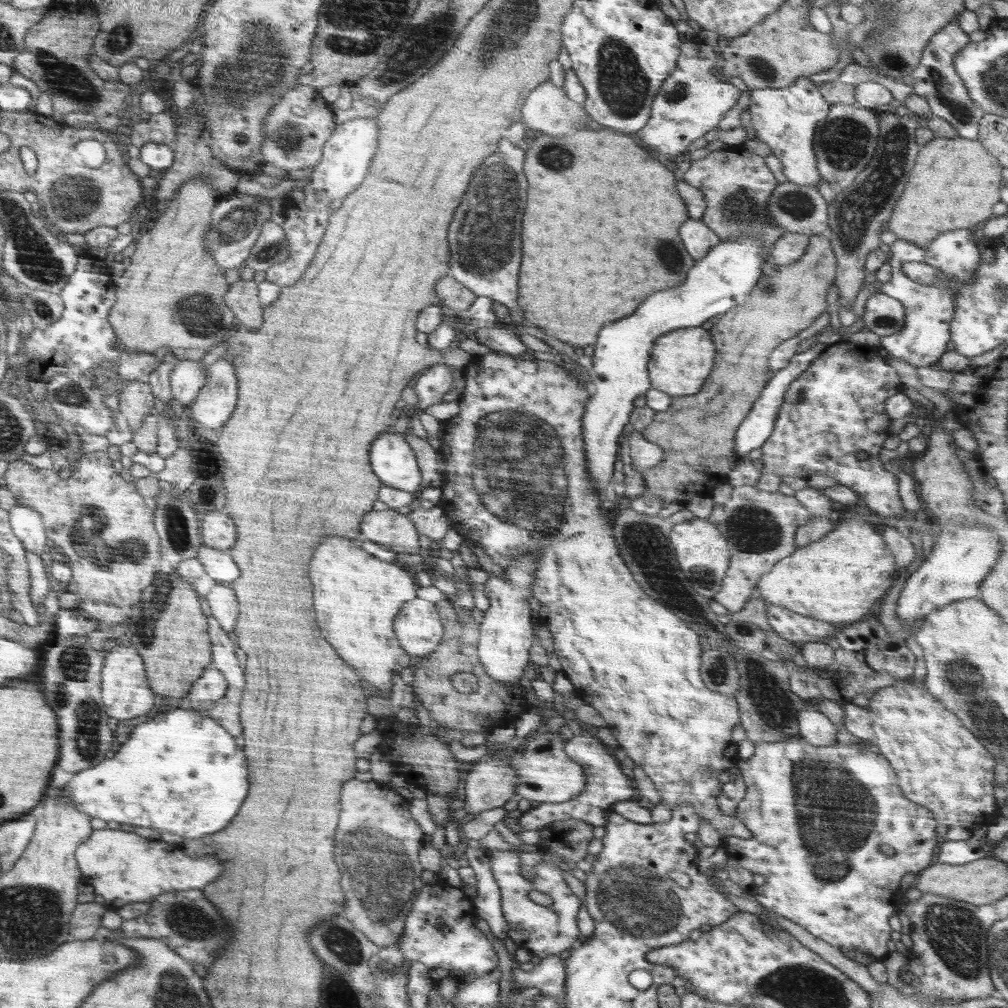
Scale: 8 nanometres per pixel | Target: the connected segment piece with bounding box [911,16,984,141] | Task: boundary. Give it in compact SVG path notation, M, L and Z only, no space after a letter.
M958 16L953 18L928 41L922 50L918 66L912 71L911 76L914 79L914 84L912 84L914 93L925 98L930 106L931 115L945 119L956 130L959 137L978 141L979 123L984 112L968 95L964 80L956 74L953 65L954 55L970 41L968 34L959 27Z

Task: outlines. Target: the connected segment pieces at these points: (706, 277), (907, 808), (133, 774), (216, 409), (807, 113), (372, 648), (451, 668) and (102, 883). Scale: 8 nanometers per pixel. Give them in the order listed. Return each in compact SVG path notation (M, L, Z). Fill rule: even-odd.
M742 235L726 242L719 242L706 253L704 258L695 261L687 274L688 278L685 278L685 281L676 290L662 290L662 292L652 294L632 316L618 320L616 324L608 324L600 330L598 342L593 345L592 361L594 365L589 370L592 395L589 397L582 417L585 465L595 489L602 491L617 475L614 470L614 462L618 458L624 425L629 422L630 413L635 407L634 399L644 395L651 388L647 366L650 362L654 341L659 336L670 333L671 330L701 326L712 316L718 317L738 306L752 292L758 279L762 276L762 265L769 261L771 261L771 256L765 260L765 250L754 235Z
M792 737L782 742L758 741L754 745L754 754L749 759L742 759L737 763L746 785L746 793L744 798L738 801L733 816L744 824L749 832L752 832L752 838L742 839L730 836L722 845L728 856L735 857L740 868L747 868L754 874L762 874L766 877L766 883L763 886L750 886L749 894L754 896L766 909L780 913L780 916L795 922L816 938L821 938L824 942L835 946L844 956L858 964L866 967L871 962L883 960L889 953L886 944L891 939L890 933L893 931L888 920L890 920L890 916L896 915L904 905L900 880L904 874L909 872L918 874L931 865L931 857L934 854L936 843L938 843L936 820L924 806L918 806L918 804L906 800L906 797L900 792L900 788L896 786L896 772L890 768L890 764L882 756L862 750L858 744L848 746L844 741L838 741L832 746L812 746L801 737ZM880 846L891 846L896 853L888 856L880 851Z
M170 710L166 714L160 714L156 718L152 718L150 722L144 722L140 726L136 726L128 737L128 742L123 742L115 746L114 758L105 758L100 764L92 766L92 768L73 773L70 781L63 786L63 792L71 798L71 802L75 802L75 806L79 810L83 810L86 814L90 814L91 818L101 818L110 822L120 822L120 824L136 824L136 826L144 826L144 828L154 828L154 830L166 830L166 832L174 832L180 834L184 838L200 838L212 832L218 832L222 828L228 826L228 822L238 814L242 800L248 796L248 768L246 768L246 756L244 752L236 746L234 736L230 736L220 724L216 724L212 718L201 716L200 713L193 710Z
M220 358L208 366L207 382L199 390L199 394L195 400L187 408L188 418L198 420L206 428L220 428L230 418L230 414L234 412L236 400L238 400L238 378L234 374L232 364Z
M800 77L787 88L756 90L749 92L749 96L751 125L757 138L768 145L772 155L782 164L782 172L787 181L816 187L822 178L817 169L817 158L813 148L815 128L831 108L819 92L818 86L808 77Z
M330 536L316 548L316 558L312 558L312 584L316 586L316 618L320 618L324 634L328 634L328 642L332 642L332 646L344 654L344 662L352 662L362 680L376 686L382 695L390 696L394 686L394 672L410 666L410 657L396 640L392 624L399 617L400 609L417 598L412 576L398 568L397 564L378 560L362 548L356 548L348 538Z
M448 599L437 603L443 616L444 639L434 653L428 655L422 665L416 666L414 681L415 701L418 706L428 710L432 725L436 729L462 729L465 733L486 732L493 727L514 724L516 718L530 709L523 688L517 682L500 682L491 678L483 669L482 662L476 656L476 642L478 640L478 624L468 620L468 612L464 608L452 604ZM470 672L478 678L478 689L472 694L462 694L452 685L452 674Z
M108 828L94 831L75 852L75 859L84 882L94 888L95 894L104 898L105 904L114 904L116 908L132 902L150 903L160 894L171 891L203 889L212 884L222 872L220 862L212 856L192 860L180 850L174 850L172 844L140 838L134 832Z

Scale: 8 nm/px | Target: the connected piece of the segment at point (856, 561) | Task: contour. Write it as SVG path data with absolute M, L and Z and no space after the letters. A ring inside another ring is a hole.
M848 514L844 520L818 544L801 546L794 554L778 560L770 573L761 577L756 583L756 597L767 603L766 608L781 606L796 614L836 625L864 619L882 601L899 574L894 566L894 556L884 546L881 531L876 525L872 526L872 522L853 514Z

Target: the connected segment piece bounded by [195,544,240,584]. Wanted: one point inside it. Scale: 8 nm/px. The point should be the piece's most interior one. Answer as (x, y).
(219, 564)

